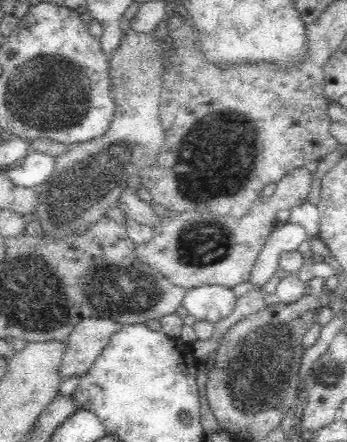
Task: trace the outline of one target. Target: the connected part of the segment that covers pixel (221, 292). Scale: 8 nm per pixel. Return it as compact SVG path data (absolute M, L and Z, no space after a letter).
M201 285L185 291L182 306L196 321L217 323L223 317L231 315L237 298L231 288L222 285Z

